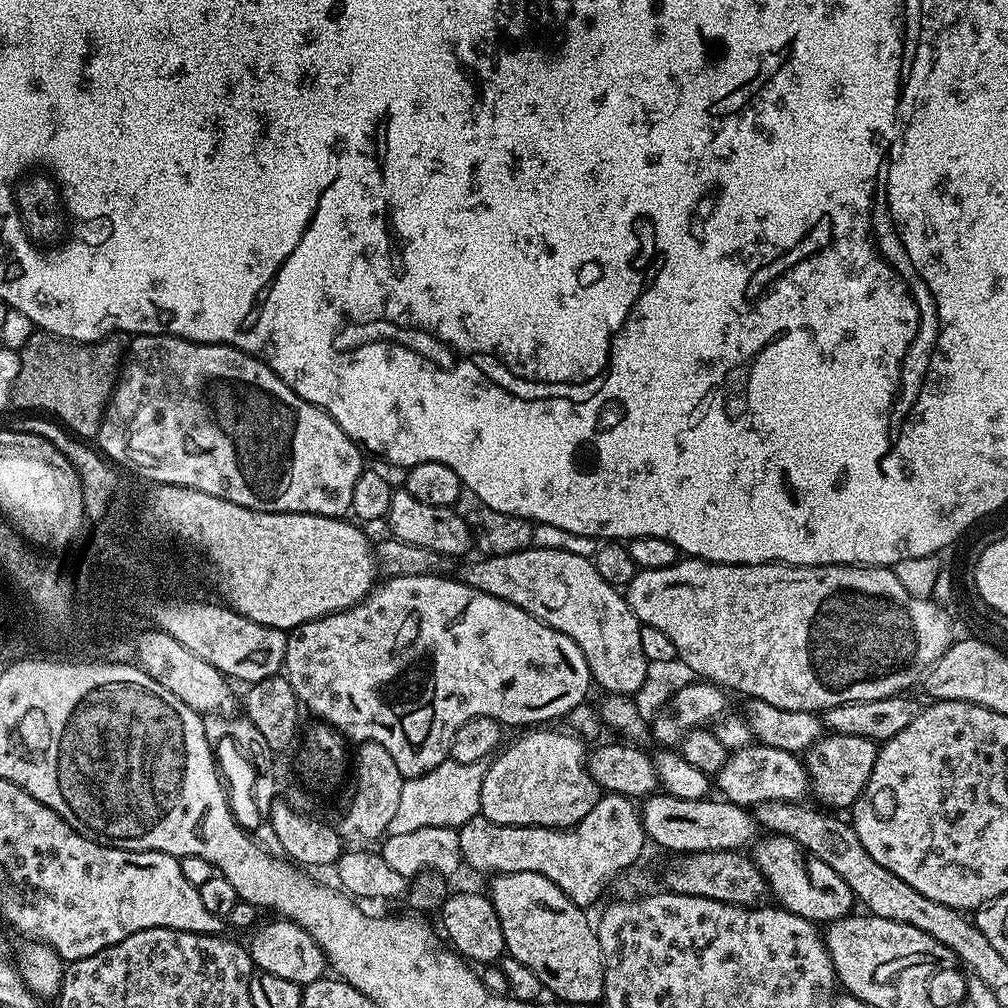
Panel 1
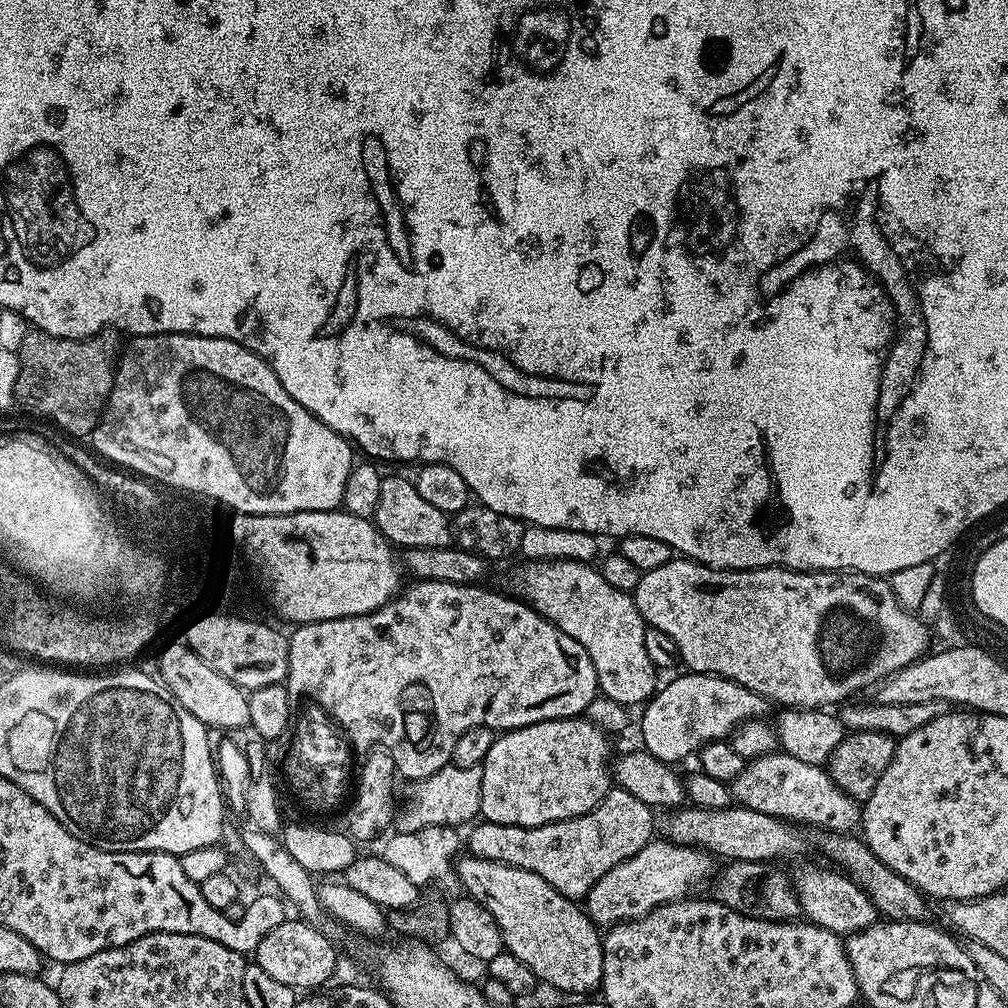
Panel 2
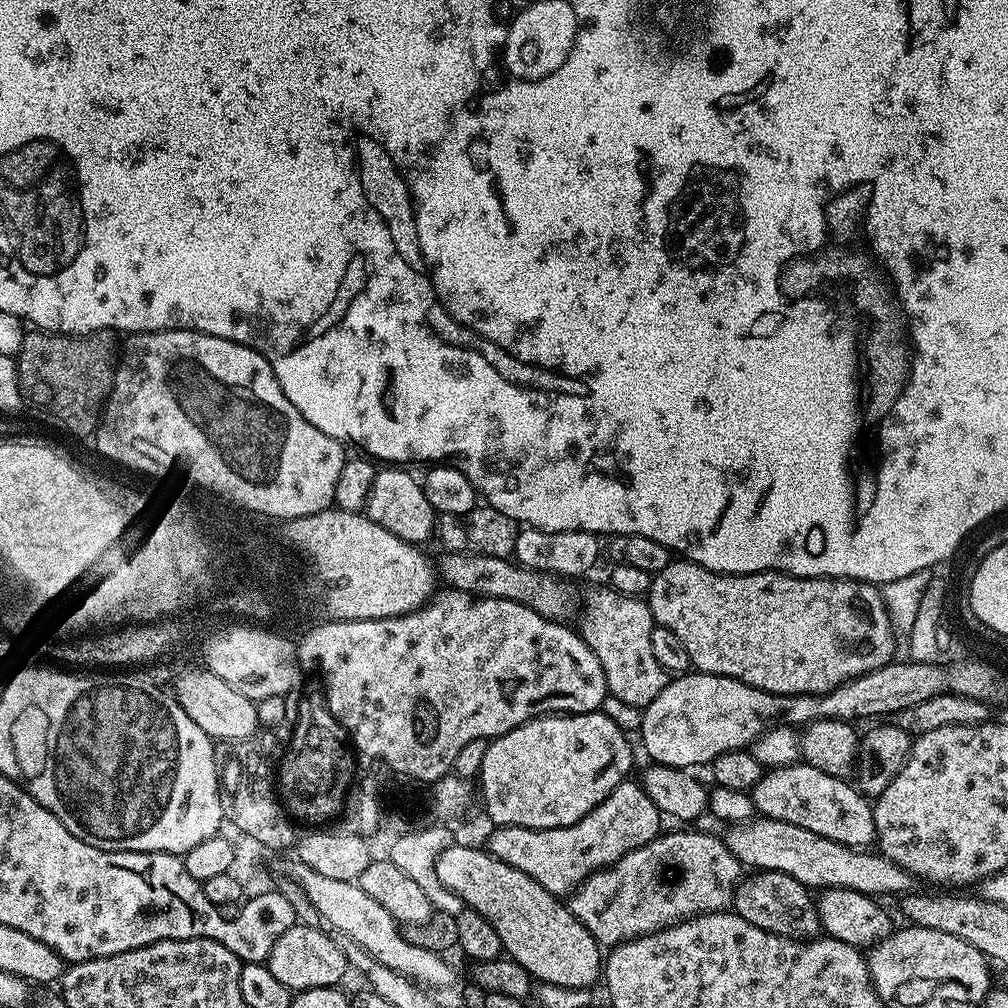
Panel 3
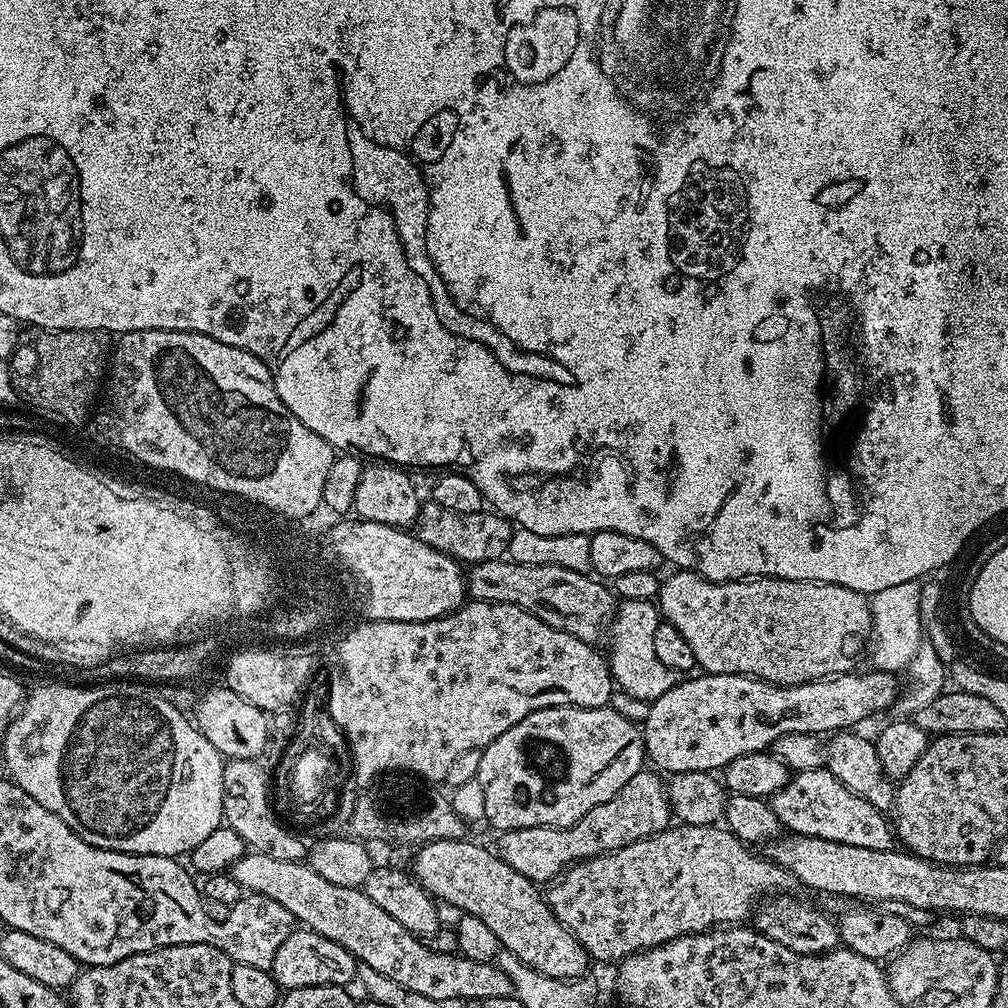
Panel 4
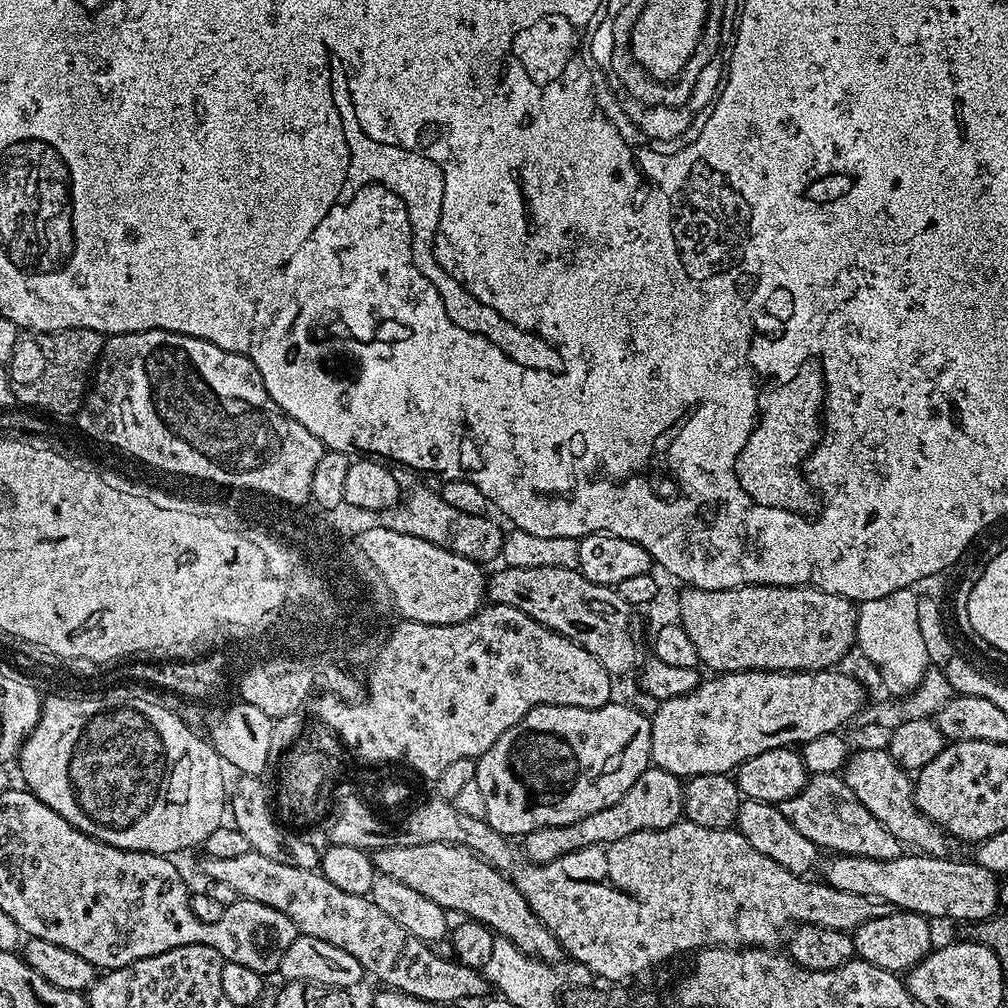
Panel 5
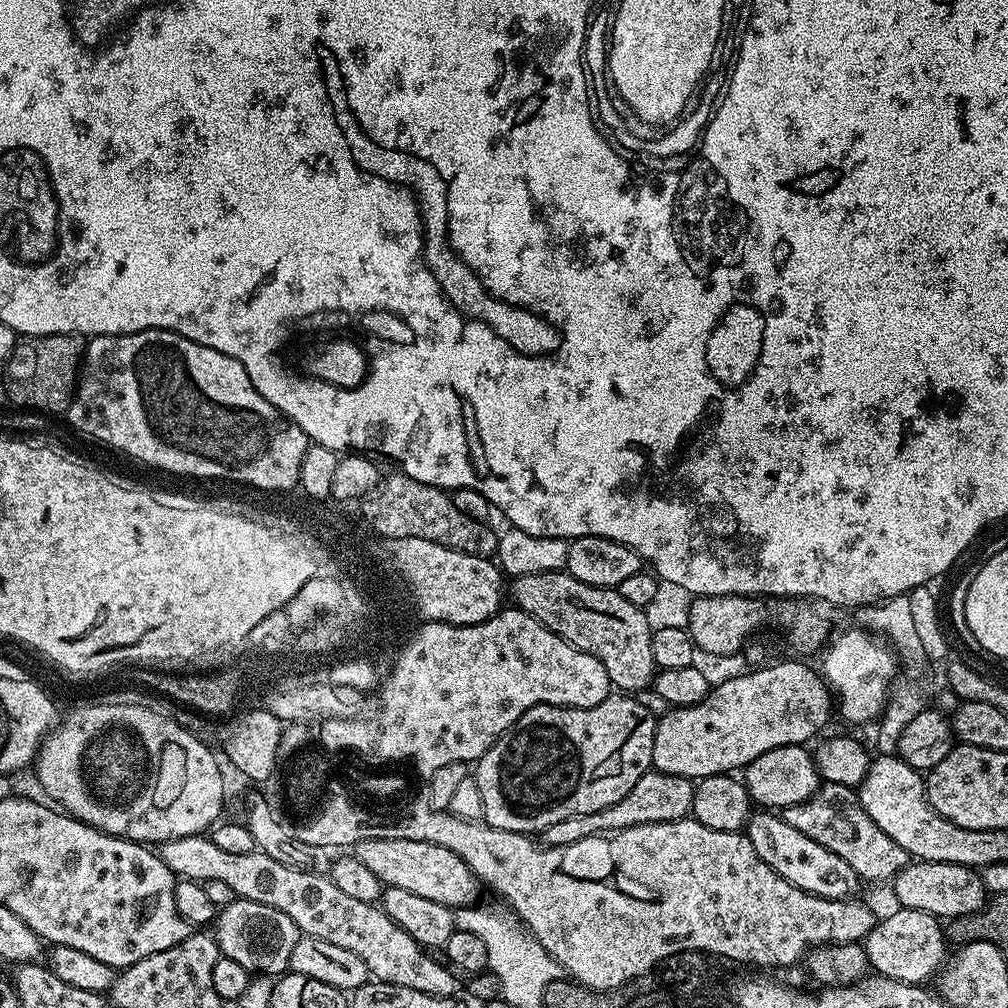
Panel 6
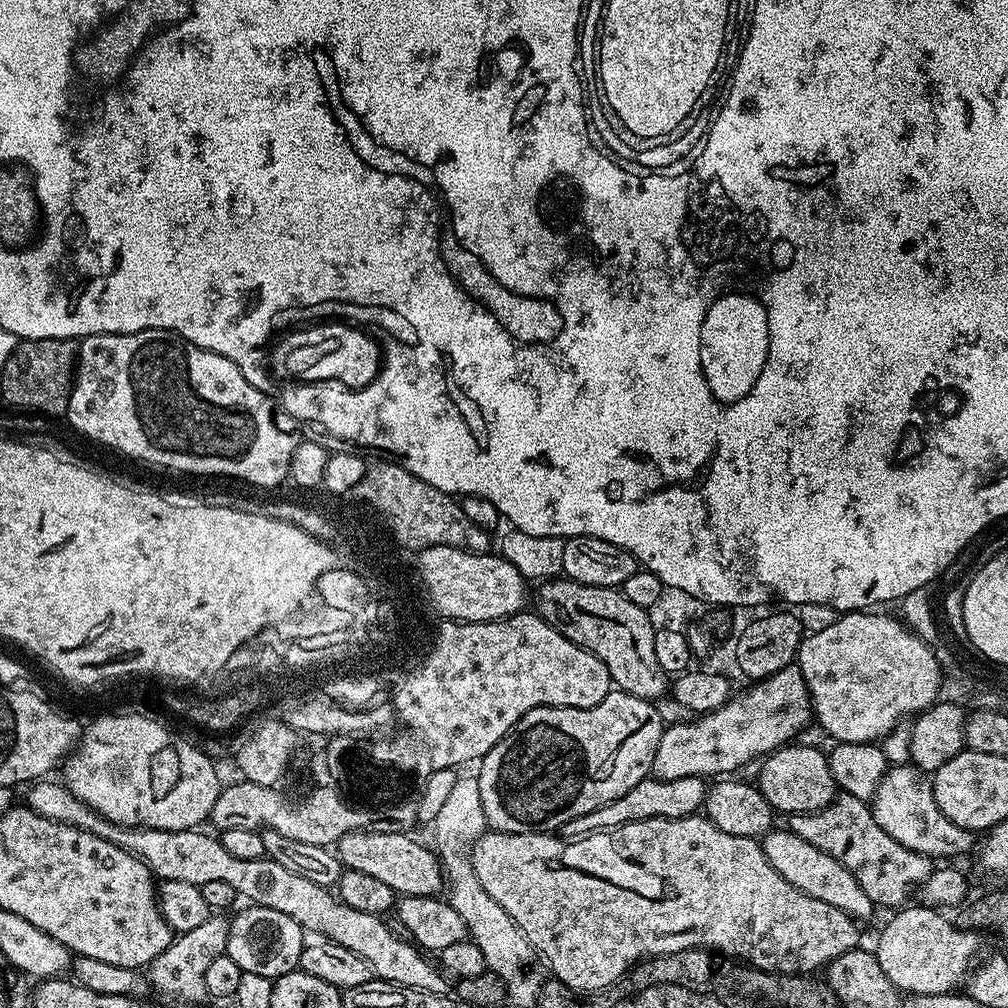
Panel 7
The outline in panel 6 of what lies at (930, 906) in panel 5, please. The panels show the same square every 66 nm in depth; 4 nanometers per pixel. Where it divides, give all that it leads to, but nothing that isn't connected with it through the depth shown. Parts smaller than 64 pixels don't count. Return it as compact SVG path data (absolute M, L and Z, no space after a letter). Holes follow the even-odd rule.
M921 860L910 862L891 881L890 887L896 891L899 907L910 910L922 910L926 914L945 921L962 914L974 914L986 903L984 884L980 881L979 871L961 864L950 862L930 862Z

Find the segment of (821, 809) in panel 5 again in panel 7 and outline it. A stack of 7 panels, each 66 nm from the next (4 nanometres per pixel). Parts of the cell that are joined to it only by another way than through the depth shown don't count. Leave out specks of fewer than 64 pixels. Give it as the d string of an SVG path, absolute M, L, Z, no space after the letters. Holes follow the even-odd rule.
M838 794L822 810L798 812L789 815L787 820L787 827L794 834L798 834L798 838L806 838L806 842L818 846L818 850L838 858L838 862L842 862L842 866L846 866L846 870L850 870L854 874L858 886L862 886L862 890L866 890L873 905L885 904L886 907L892 908L891 910L899 909L907 901L904 899L911 892L913 895L914 890L919 889L924 879L934 870L933 861L929 857L918 854L914 850L906 850L906 846L902 846L902 842L894 842L894 838L890 838L890 834L886 834L886 830L882 830L882 826L878 826L878 822L874 822L871 807L865 801L853 796Z

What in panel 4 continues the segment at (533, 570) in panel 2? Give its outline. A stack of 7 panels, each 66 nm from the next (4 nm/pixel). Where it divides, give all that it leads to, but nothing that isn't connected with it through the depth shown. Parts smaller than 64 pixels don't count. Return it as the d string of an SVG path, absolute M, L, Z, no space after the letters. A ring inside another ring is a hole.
M620 600L617 603L611 625L606 633L608 652L606 659L612 679L619 691L630 694L630 698L654 701L662 698L678 682L678 674L670 670L654 655L654 630L662 623L659 607L653 601L634 602Z

